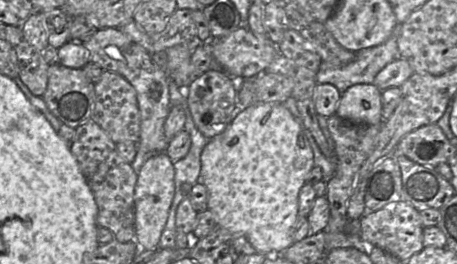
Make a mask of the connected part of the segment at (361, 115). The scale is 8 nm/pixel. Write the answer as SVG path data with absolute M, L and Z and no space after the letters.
M355 84L342 93L336 114L353 123L383 122L381 90L375 84Z

